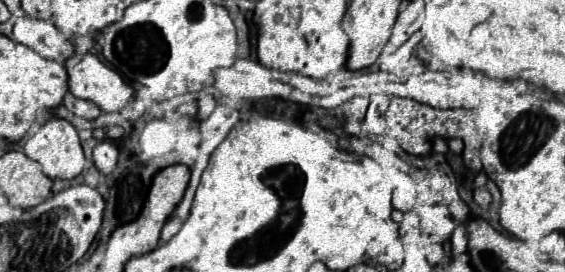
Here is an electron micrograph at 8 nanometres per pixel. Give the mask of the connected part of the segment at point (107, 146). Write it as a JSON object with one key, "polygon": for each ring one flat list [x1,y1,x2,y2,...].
{"polygon":[[102,140,94,148,94,164,102,174,110,174,118,162,118,146,112,140]]}

